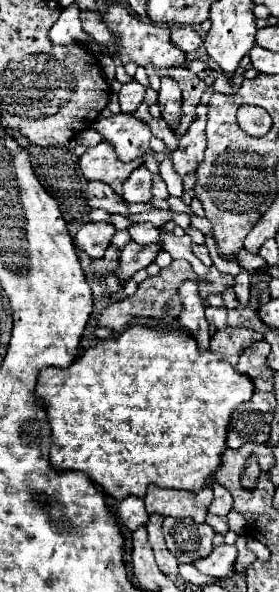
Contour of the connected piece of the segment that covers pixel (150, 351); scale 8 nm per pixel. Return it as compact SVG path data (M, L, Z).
M132 325L124 329L120 335L110 337L108 341L104 339L96 347L90 347L80 359L76 359L70 367L58 369L58 367L46 367L42 369L36 385L36 395L42 397L48 409L48 421L52 427L52 451L50 451L50 463L56 469L74 469L74 471L84 471L92 481L104 487L108 495L112 495L116 501L122 501L126 495L136 495L144 497L146 487L150 483L158 487L168 487L168 489L186 489L186 491L200 491L206 487L206 481L214 475L214 471L220 467L222 453L226 451L226 427L230 425L230 413L244 403L250 401L254 395L254 383L250 377L244 373L238 373L224 357L210 349L198 349L198 343L190 337L186 331L166 331L158 327L144 327L144 325Z

